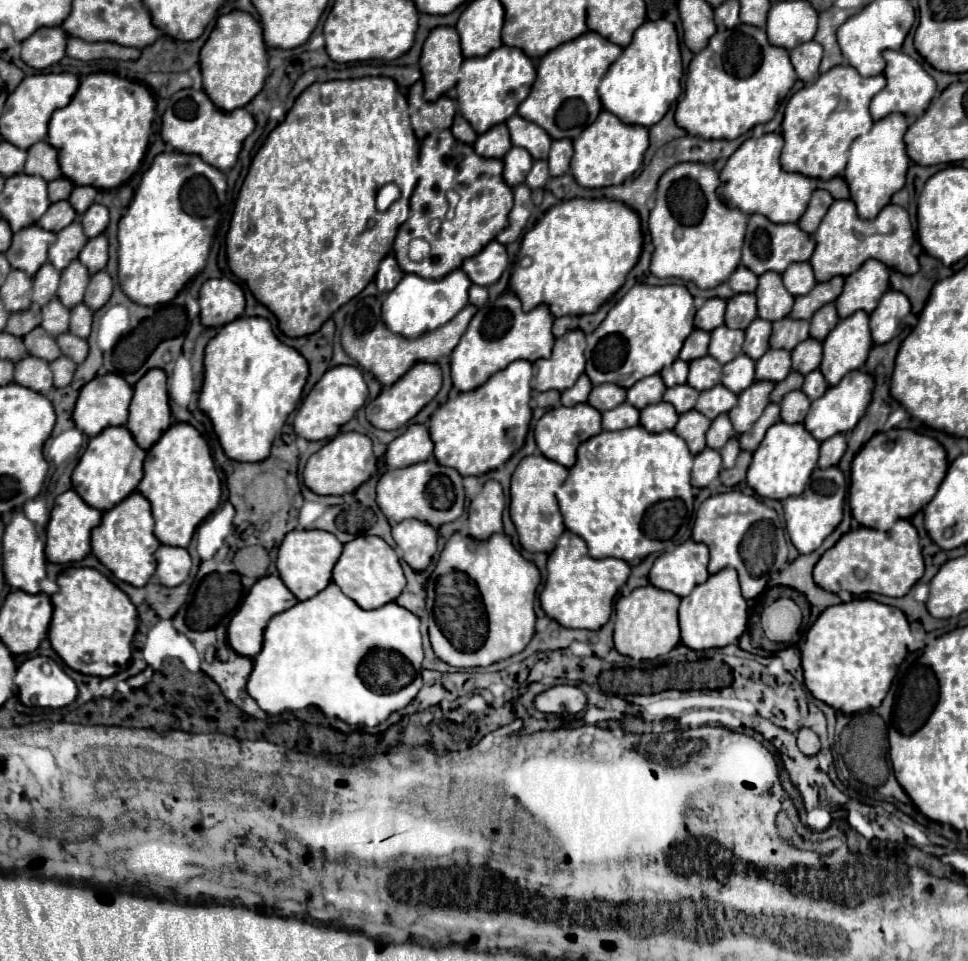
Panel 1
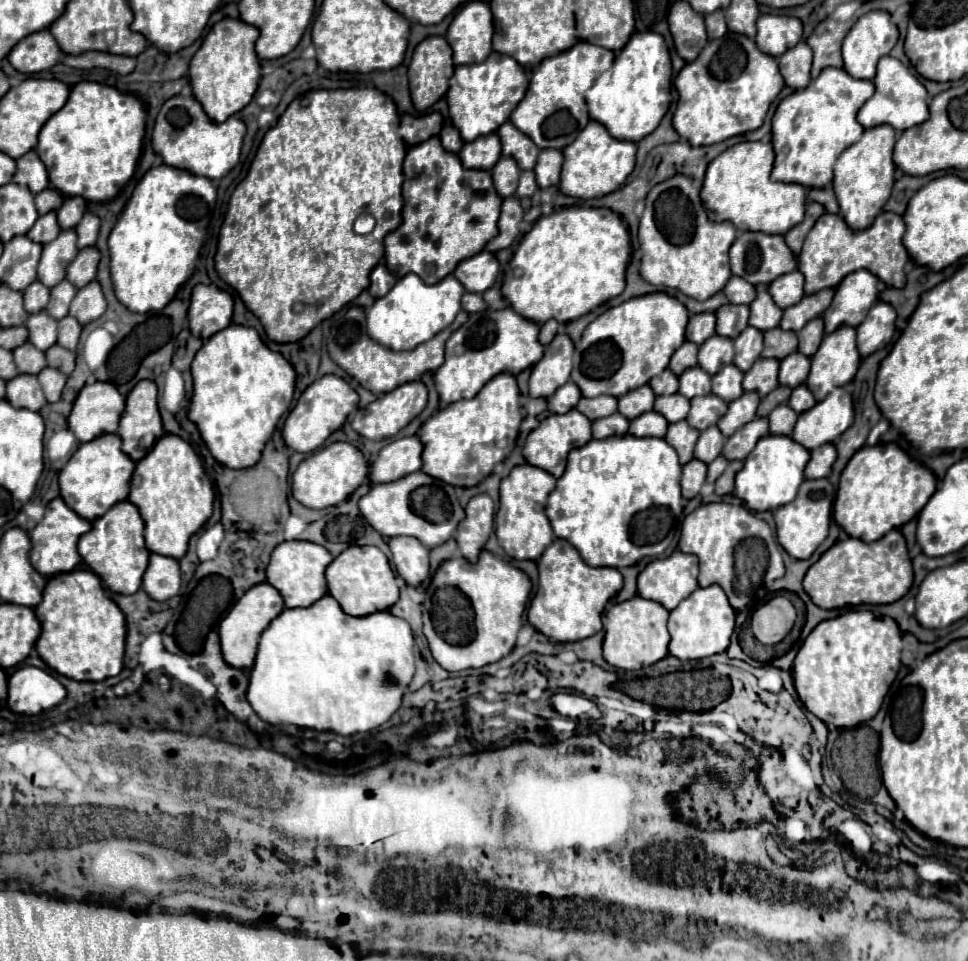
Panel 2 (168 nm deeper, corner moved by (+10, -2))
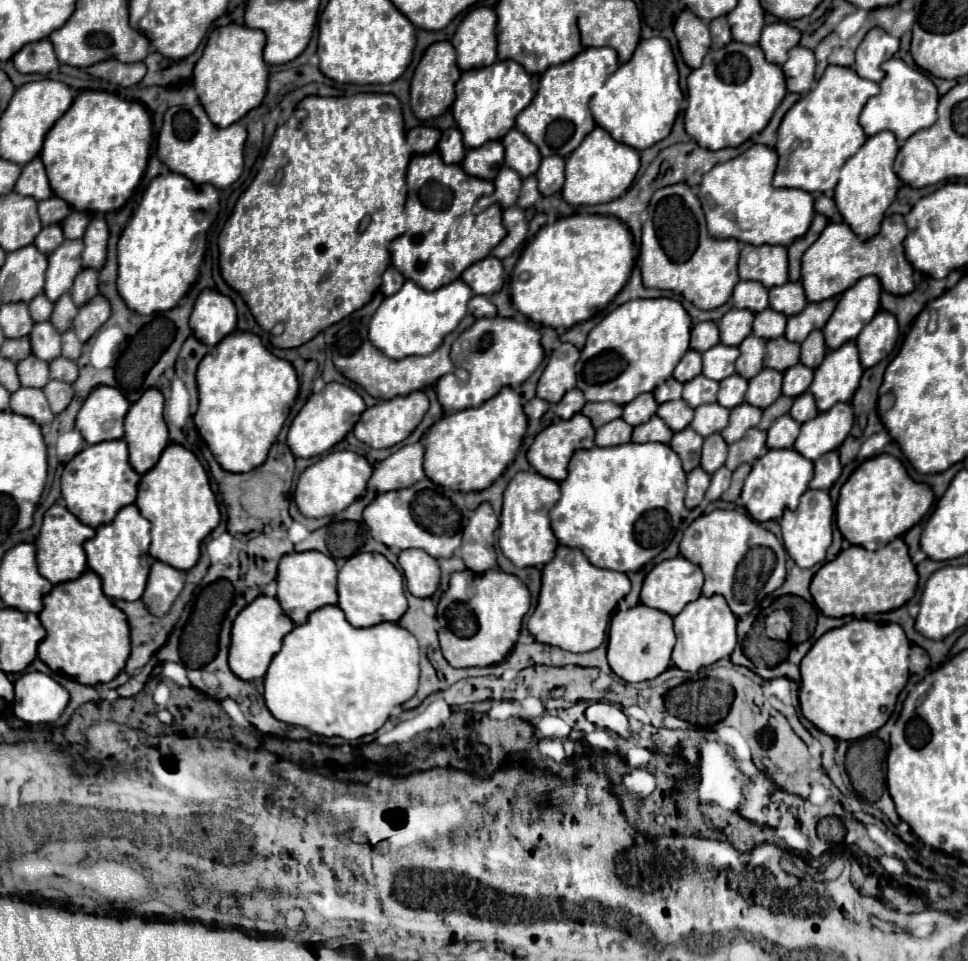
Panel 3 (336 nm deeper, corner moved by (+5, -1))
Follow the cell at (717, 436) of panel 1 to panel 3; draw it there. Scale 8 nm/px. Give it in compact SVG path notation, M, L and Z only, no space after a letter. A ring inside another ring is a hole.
M712 433L710 437L704 439L702 445L702 469L706 469L712 475L716 469L724 465L726 453L728 453L728 443L724 441L724 437L720 433Z

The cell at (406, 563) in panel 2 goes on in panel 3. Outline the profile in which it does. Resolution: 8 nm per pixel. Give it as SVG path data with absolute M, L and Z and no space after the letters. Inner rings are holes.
M404 549L398 555L398 563L406 577L406 587L414 597L430 597L440 583L438 561L422 549Z

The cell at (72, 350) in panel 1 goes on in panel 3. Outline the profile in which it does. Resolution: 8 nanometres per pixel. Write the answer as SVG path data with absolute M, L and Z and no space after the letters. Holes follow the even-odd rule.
M56 357L50 361L50 379L60 379L66 383L74 383L78 377L78 365L66 357Z

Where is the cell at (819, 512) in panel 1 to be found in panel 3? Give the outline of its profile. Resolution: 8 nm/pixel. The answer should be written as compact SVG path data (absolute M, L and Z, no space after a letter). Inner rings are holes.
M808 489L800 497L800 505L794 511L786 511L782 515L780 527L782 527L784 547L788 555L796 561L796 565L814 567L816 563L822 563L826 559L826 549L832 543L832 515L834 507L828 491L824 489Z

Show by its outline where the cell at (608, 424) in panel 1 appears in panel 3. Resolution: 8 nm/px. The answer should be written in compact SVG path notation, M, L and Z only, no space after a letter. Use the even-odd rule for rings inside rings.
M614 419L596 429L596 445L600 447L622 445L630 441L630 435L632 435L632 425L628 425L624 419Z

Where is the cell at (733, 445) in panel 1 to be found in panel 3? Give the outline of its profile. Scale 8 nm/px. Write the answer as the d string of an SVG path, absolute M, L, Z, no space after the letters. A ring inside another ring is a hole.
M726 467L718 469L718 473L712 473L712 481L706 491L706 499L710 499L710 501L720 499L720 495L730 487L730 477L732 477L732 471Z

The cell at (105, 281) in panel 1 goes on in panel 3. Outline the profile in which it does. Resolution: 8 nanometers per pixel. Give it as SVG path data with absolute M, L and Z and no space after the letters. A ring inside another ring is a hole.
M96 295L92 297L88 303L84 303L74 319L74 331L78 333L78 339L84 343L86 339L90 339L94 335L96 329L100 329L108 317L110 317L112 309L110 303L104 295Z

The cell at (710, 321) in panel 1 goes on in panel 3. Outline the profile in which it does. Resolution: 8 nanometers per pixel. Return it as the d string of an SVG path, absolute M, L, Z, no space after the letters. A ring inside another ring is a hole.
M700 321L698 325L692 327L690 331L690 349L704 353L710 347L720 343L720 331L716 321Z

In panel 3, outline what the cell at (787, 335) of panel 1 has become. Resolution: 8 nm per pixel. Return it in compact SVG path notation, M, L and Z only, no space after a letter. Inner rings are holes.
M776 337L766 343L764 367L786 371L790 365L796 365L800 359L800 345L786 341L786 337Z

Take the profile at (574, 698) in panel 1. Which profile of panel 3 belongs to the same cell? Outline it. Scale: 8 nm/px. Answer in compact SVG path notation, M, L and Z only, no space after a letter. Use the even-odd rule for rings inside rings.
M602 701L592 703L586 707L584 715L590 723L594 723L598 727L606 727L622 737L630 737L630 727L628 727L626 715L612 703L602 703Z

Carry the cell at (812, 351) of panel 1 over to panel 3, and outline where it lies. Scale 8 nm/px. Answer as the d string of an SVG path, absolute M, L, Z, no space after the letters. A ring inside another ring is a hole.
M802 363L790 367L784 371L784 385L782 385L782 393L788 397L798 397L800 393L808 391L810 381L814 379L814 371Z

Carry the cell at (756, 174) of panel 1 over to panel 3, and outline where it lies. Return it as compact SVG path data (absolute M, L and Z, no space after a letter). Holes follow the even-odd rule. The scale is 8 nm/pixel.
M752 145L742 155L714 165L700 187L698 197L712 237L734 237L752 245L784 245L802 237L814 217L814 199L802 189L778 189L772 185L778 155L768 145Z

